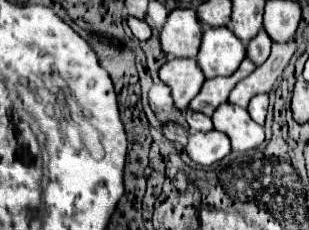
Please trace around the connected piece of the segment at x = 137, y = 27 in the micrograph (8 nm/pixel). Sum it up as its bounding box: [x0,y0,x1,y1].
[128,17,152,41]

